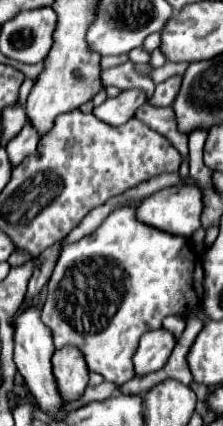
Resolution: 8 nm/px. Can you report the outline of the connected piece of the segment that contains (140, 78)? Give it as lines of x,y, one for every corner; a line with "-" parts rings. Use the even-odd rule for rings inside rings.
127,60
125,64
113,66
109,70
101,70
101,84
103,88
107,86
117,86
121,90
131,90
131,88
143,88
147,92
147,98
151,98
155,84
147,74
137,72
135,62

